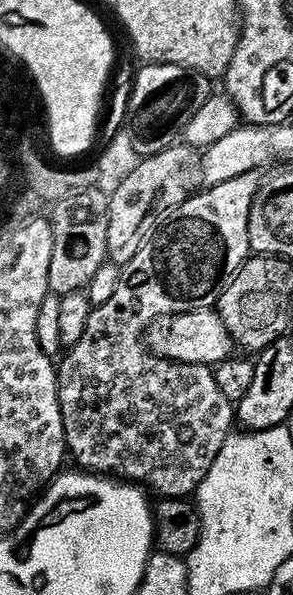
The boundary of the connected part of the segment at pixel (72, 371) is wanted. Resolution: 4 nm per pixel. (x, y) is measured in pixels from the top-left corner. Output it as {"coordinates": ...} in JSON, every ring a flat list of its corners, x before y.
{"coordinates":[[250,171,249,173,241,173,241,177,229,177,229,181,221,181,212,187,203,187,188,195,187,200,156,230,155,234,144,241,137,257,133,257,127,263,122,264,117,289,113,289,113,297,109,297,109,301,96,303,92,306,88,321,85,323,85,331,78,338,76,344,62,352,57,363,57,374,53,381,57,385,57,393,59,394,63,441,70,458,72,455,79,462,76,464,82,470,108,477,115,476,135,485,146,485,152,492,155,490,156,496,159,497,190,496,205,477,205,473,209,473,209,465,213,465,217,453,221,453,221,445,225,445,227,436,232,434,233,420,237,415,236,408,229,400,225,399,225,396,217,387,214,370,208,364,177,363,174,359,162,359,161,356,148,350,141,340,144,338,145,329,151,326,154,319,160,319,162,315,180,315,186,311,196,311,202,307,214,308,218,304,225,285,235,276,237,269,249,257,251,246,247,236,247,218,249,217,249,209,253,205,253,197,259,192,260,182,260,172]]}

